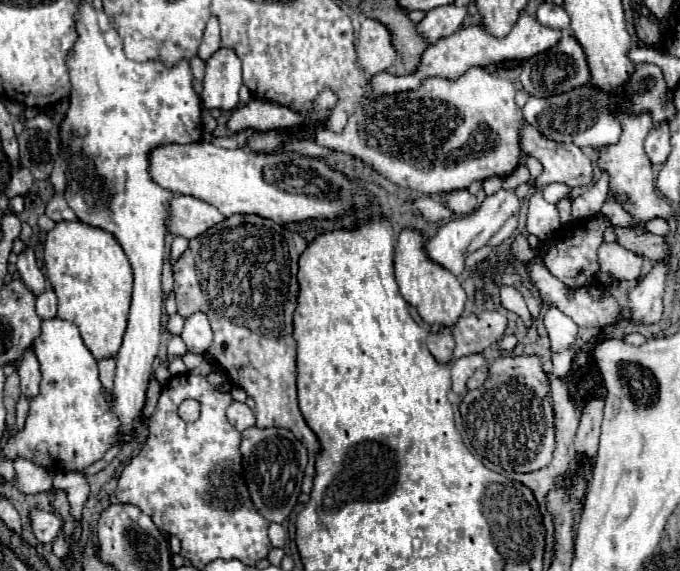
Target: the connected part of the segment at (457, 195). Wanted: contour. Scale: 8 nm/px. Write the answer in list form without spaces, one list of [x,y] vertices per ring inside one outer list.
[[[456,190],[448,198],[448,208],[452,208],[456,212],[456,216],[464,216],[478,208],[478,200],[468,190]]]

